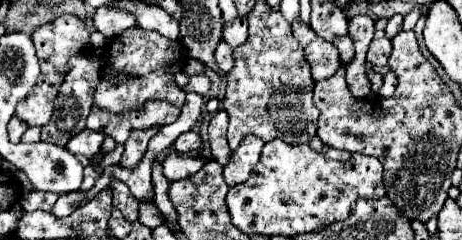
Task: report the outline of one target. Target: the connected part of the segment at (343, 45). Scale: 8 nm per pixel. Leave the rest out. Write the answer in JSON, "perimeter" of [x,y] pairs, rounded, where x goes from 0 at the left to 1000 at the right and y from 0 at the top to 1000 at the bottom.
{"perimeter":[[[755,146],[751,154],[725,154],[721,179],[732,204],[738,254],[747,271],[758,267],[768,229],[764,163]]]}

